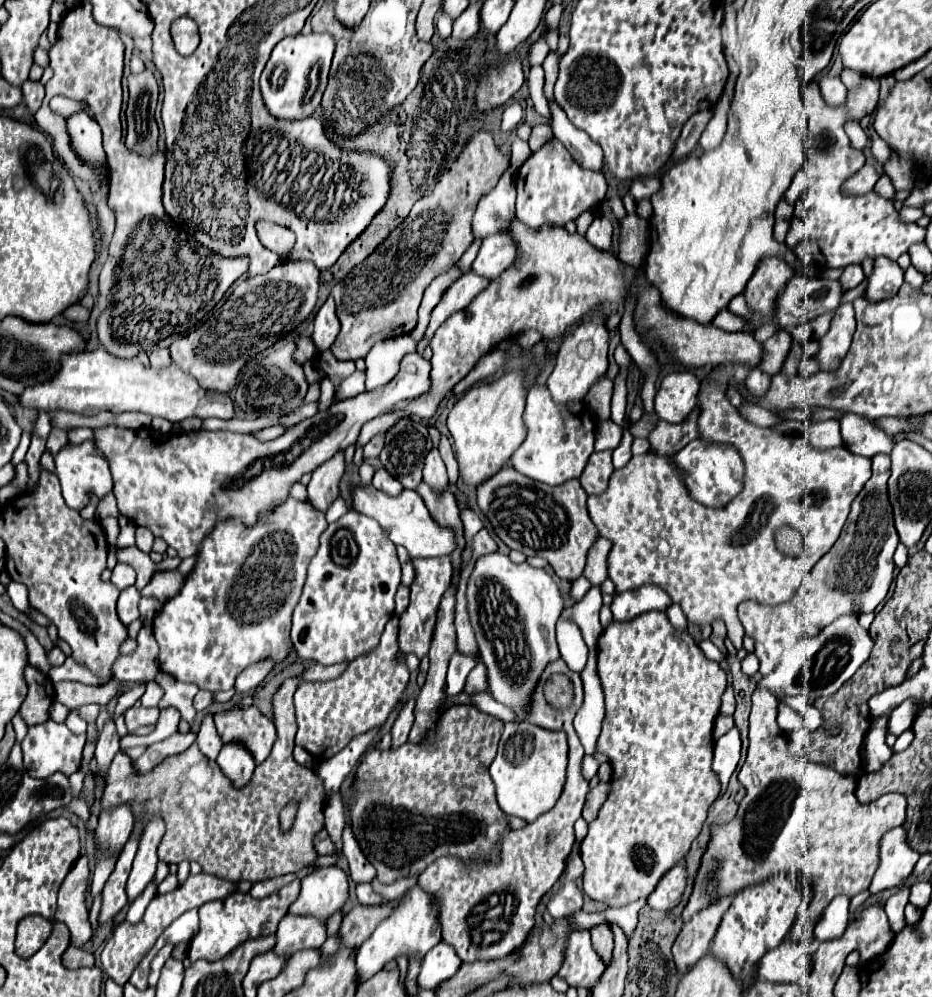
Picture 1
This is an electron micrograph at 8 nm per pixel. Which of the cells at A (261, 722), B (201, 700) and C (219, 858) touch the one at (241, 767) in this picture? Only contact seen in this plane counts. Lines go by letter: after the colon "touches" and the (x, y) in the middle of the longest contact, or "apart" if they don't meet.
A: touches (245, 747)
B: apart
C: touches (229, 778)

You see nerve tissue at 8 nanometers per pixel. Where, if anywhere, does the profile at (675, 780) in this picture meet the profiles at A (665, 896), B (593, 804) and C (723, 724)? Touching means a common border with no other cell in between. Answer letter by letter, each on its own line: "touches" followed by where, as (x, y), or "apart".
A: touches (662, 877)
B: touches (603, 804)
C: touches (712, 729)

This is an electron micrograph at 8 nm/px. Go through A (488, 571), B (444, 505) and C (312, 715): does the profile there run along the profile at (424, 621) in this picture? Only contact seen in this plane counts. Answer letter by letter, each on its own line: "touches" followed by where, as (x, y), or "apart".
A: apart
B: touches (451, 565)
C: touches (397, 635)

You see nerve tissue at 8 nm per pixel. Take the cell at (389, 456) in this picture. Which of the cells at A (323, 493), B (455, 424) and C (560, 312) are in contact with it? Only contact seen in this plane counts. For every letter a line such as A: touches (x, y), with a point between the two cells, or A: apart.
A: apart
B: apart
C: touches (410, 417)

